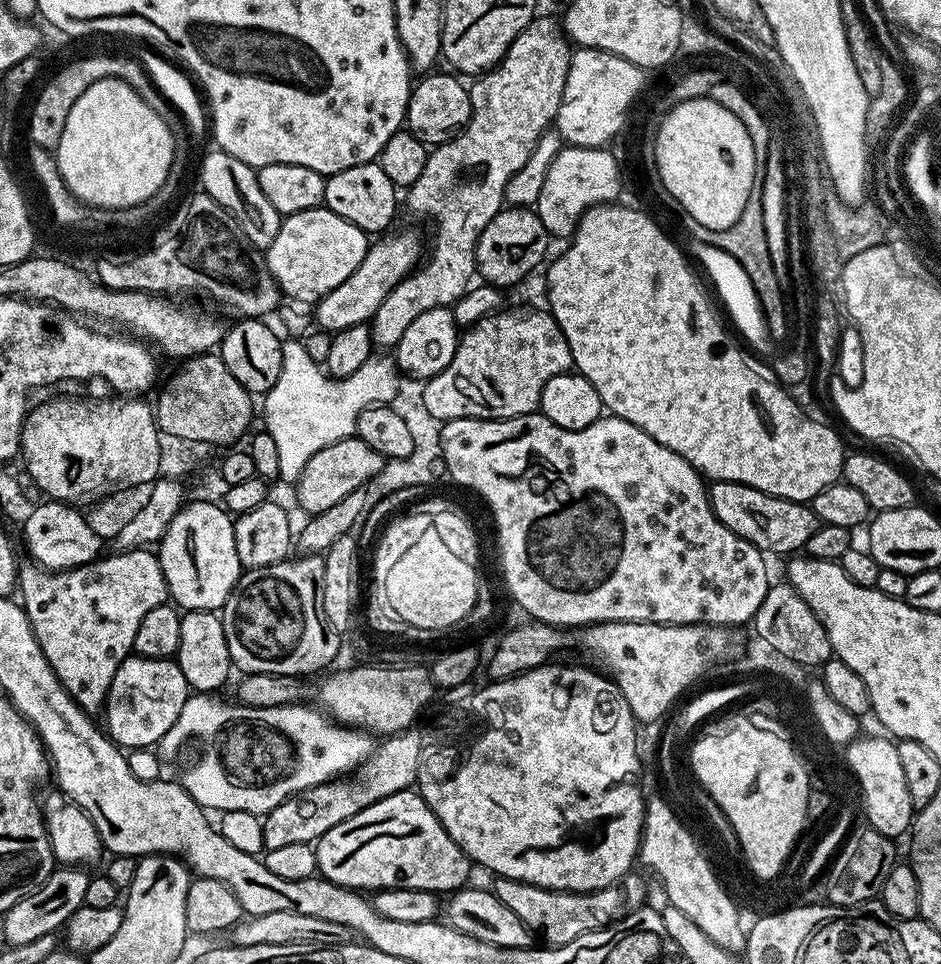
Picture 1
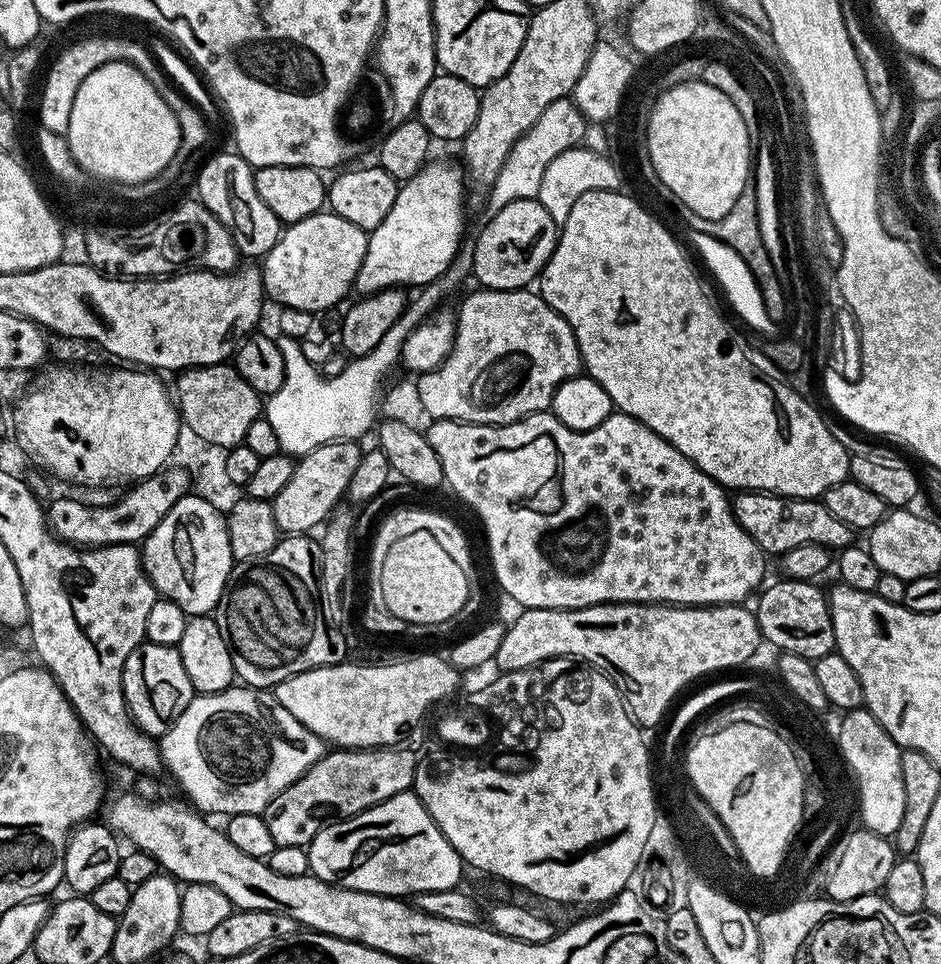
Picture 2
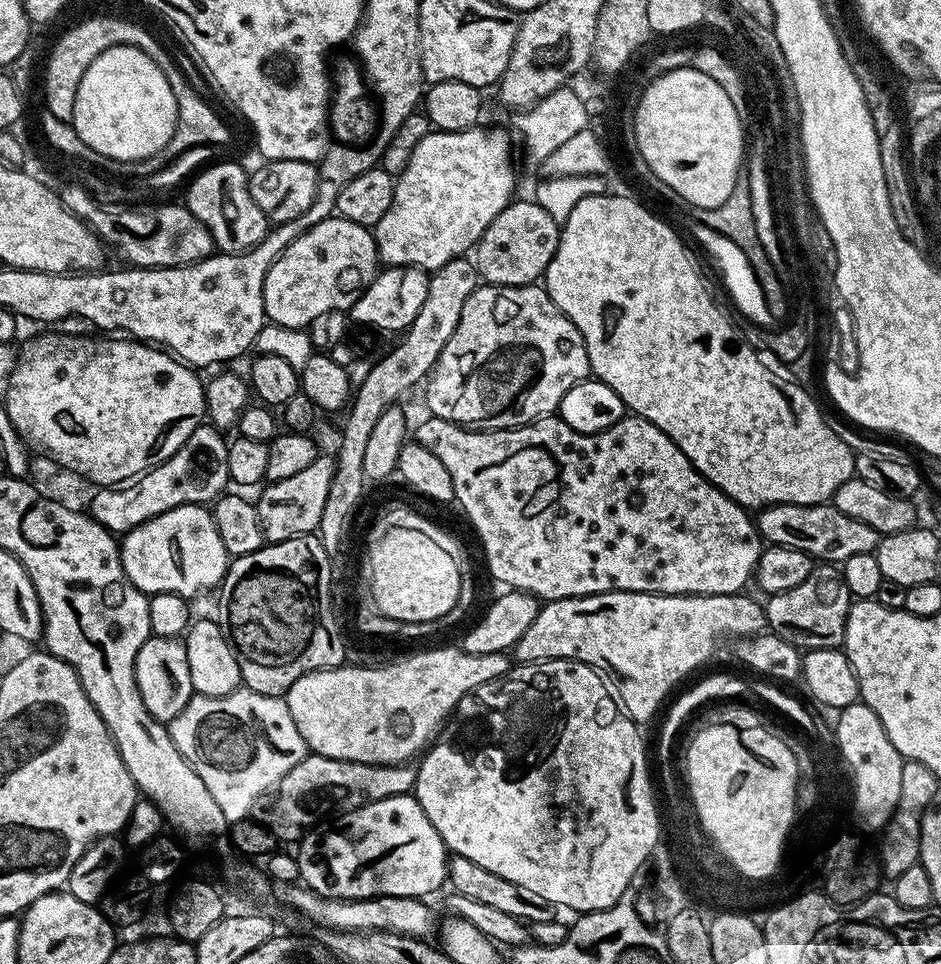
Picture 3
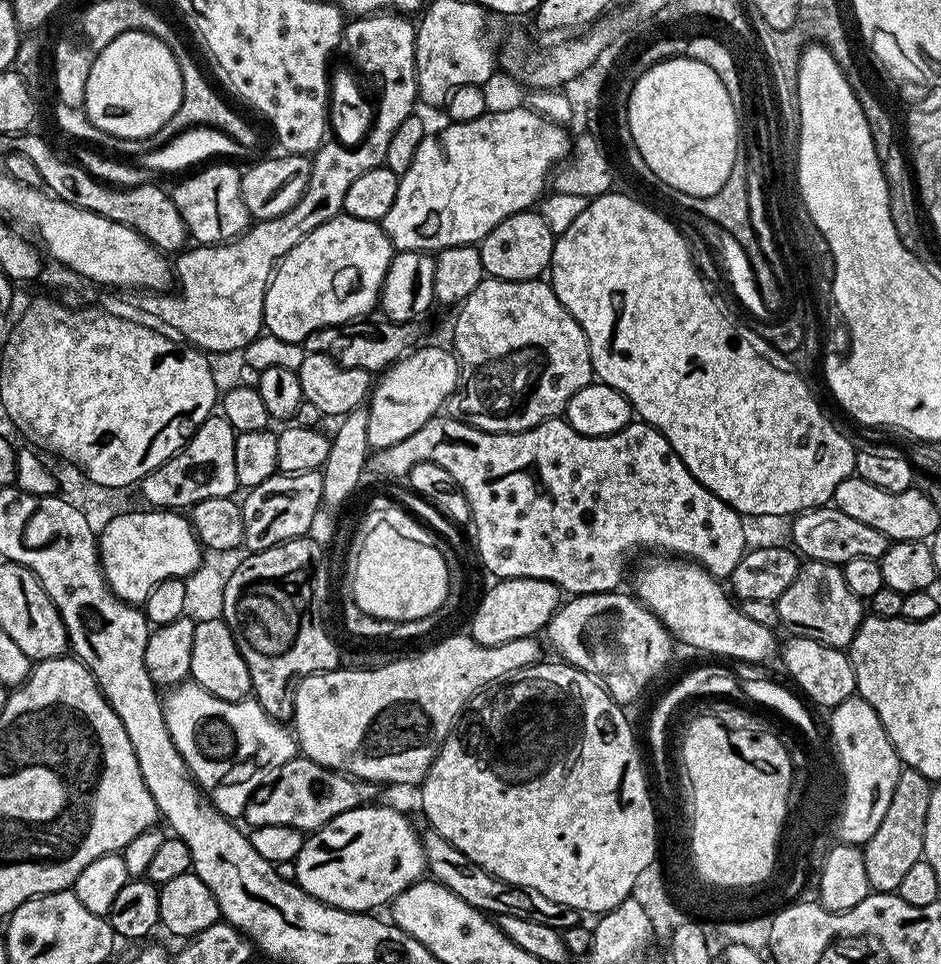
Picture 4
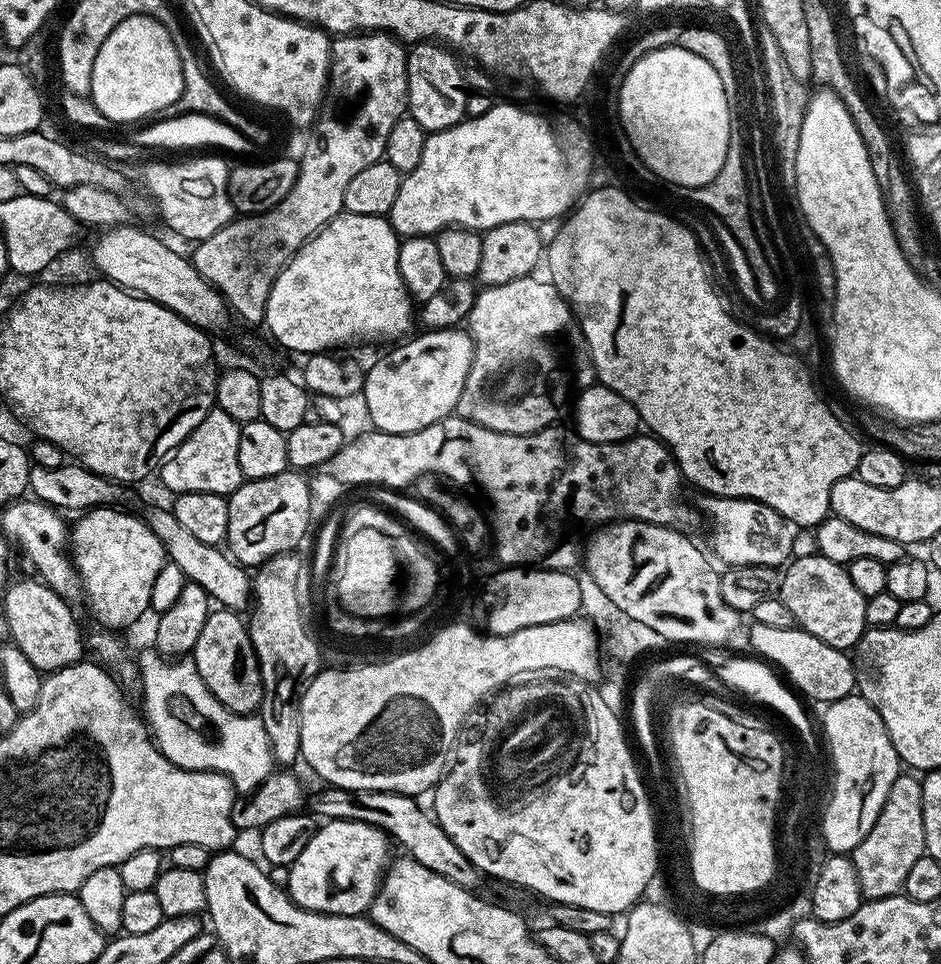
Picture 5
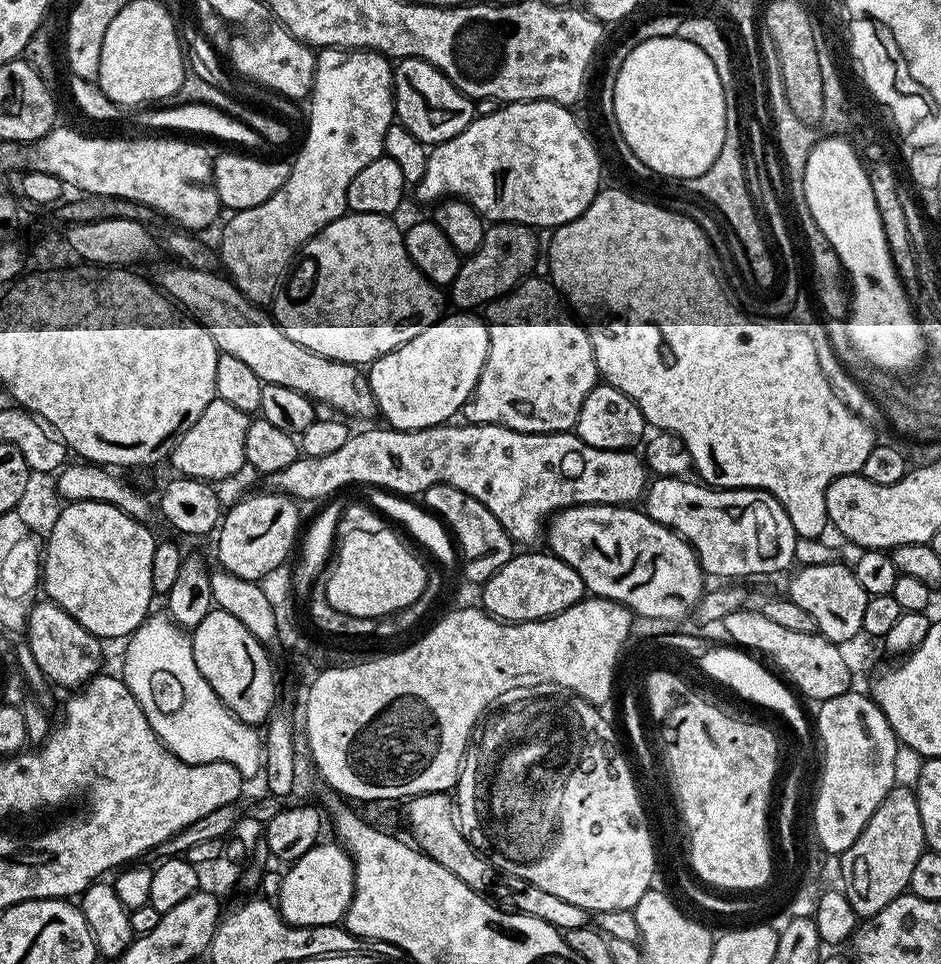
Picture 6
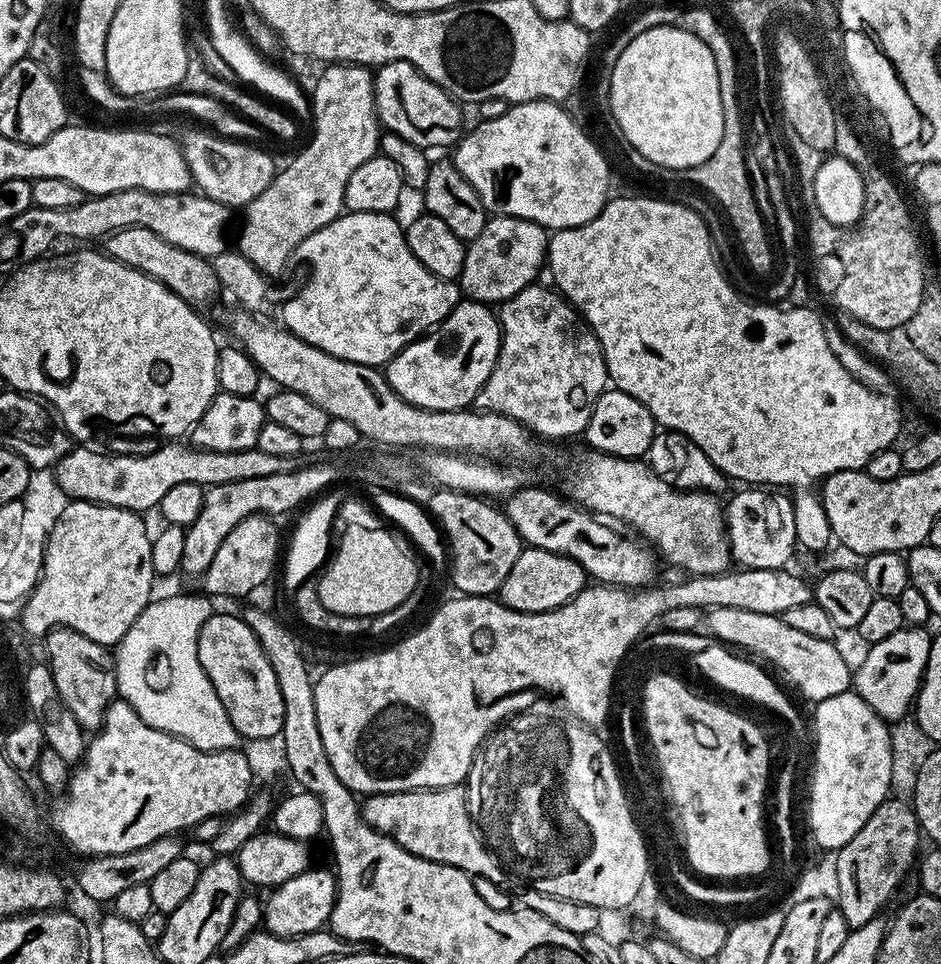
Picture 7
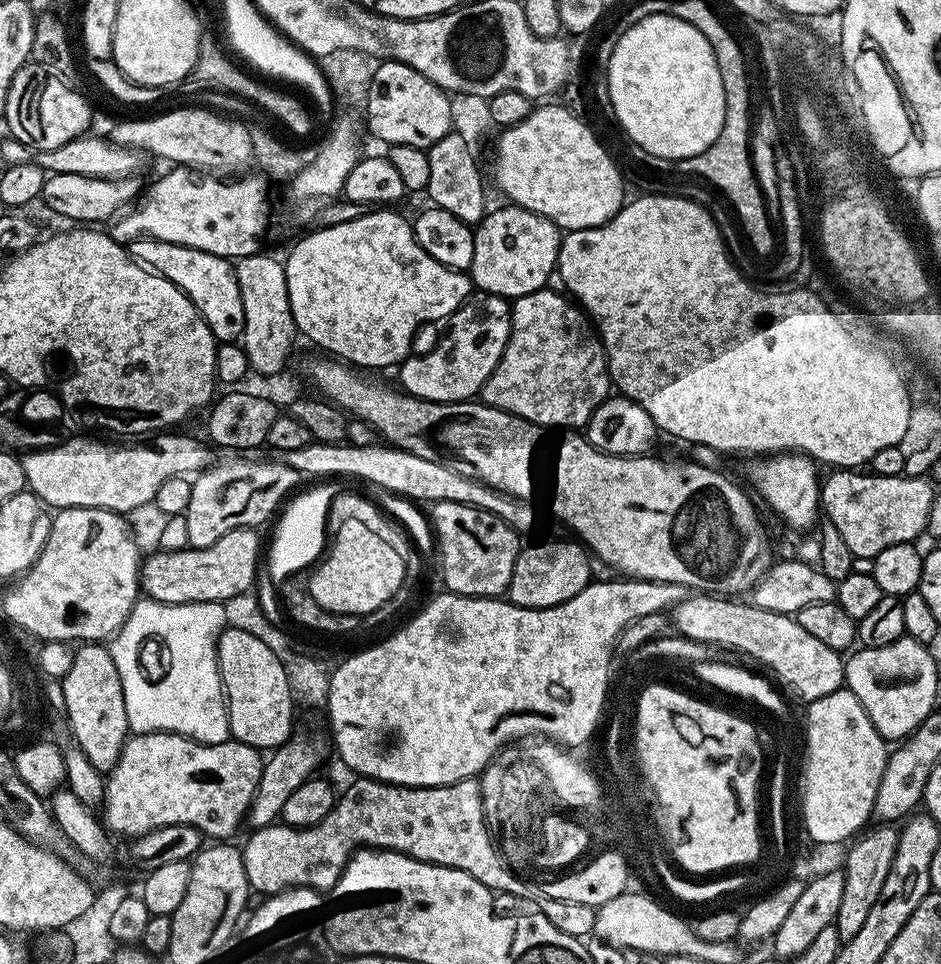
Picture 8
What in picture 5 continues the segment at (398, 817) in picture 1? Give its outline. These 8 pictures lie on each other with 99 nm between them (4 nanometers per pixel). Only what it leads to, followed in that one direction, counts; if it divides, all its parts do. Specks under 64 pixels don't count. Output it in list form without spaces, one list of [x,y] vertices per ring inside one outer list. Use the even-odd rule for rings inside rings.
[[[328,820],[316,829],[314,838],[306,842],[306,850],[298,854],[298,858],[291,864],[289,870],[289,884],[286,889],[293,902],[311,912],[325,912],[339,916],[363,916],[372,907],[372,899],[386,875],[390,863],[388,856],[387,835],[366,822]]]

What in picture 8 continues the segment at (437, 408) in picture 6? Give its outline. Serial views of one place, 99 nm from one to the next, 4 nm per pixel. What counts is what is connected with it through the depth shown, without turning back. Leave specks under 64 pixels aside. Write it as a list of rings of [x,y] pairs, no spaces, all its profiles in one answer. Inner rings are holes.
[[[477,291],[461,304],[460,309],[452,313],[447,324],[448,329],[445,330],[444,337],[433,346],[432,352],[426,353],[425,356],[409,355],[408,359],[399,365],[399,387],[409,396],[443,404],[457,404],[460,400],[479,397],[480,387],[484,385],[486,378],[490,378],[506,350],[506,342],[512,329],[512,305],[503,296]]]

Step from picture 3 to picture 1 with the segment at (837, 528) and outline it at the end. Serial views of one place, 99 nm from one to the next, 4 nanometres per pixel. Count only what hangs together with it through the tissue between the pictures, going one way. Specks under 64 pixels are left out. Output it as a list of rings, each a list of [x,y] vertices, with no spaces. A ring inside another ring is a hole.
[[[718,480],[711,485],[710,495],[716,520],[722,522],[722,526],[726,526],[726,530],[730,530],[738,538],[746,538],[746,542],[750,542],[765,554],[777,552],[778,555],[787,557],[789,554],[799,553],[806,546],[806,542],[810,542],[810,534],[814,534],[818,527],[814,510],[807,503],[778,498],[774,494],[754,490],[754,486]]]

